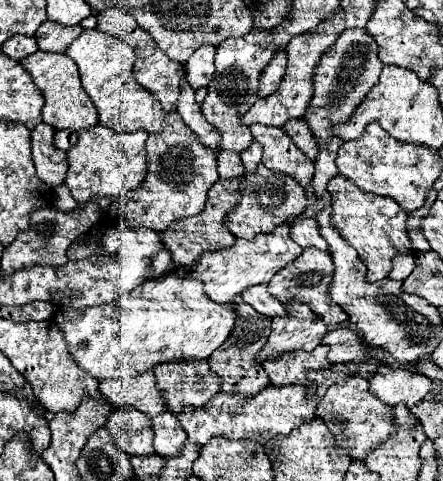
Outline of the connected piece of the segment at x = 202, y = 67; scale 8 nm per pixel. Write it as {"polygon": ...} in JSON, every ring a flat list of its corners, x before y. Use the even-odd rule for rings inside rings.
{"polygon":[[203,44,187,60,187,64,185,64,185,68,187,68,187,82,193,88,203,88,203,86,207,86,211,82,211,76,215,72,213,58,215,58,215,48,211,44]]}

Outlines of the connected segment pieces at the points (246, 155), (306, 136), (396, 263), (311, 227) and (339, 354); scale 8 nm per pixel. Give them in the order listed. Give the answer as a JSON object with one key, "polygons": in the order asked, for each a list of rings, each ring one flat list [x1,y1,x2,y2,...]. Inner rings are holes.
{"polygons":[[[253,142,247,150,241,152,241,160,243,160,245,172,255,172,257,164,261,162,261,154,263,154,263,148,261,148,261,144,257,144,257,142]],[[295,118,295,120,289,120,283,128,285,128,285,132,293,138,295,146,297,146,299,150,303,150,305,156,307,156,311,162,315,162,315,160,317,160,317,152,319,152,319,148,321,148,321,142,313,136,313,132,309,130,307,122,305,122,303,118]],[[401,254,393,258,393,270,389,278,393,280,405,280,413,272,413,254]],[[305,218,305,220,295,220,291,226,291,238,301,246,301,248,319,248,319,250,327,250,329,244,327,240,321,236,319,232,319,224,313,218]],[[337,328,325,334,323,344,329,344,329,362,363,362,375,358,375,348,369,348,353,330]]]}

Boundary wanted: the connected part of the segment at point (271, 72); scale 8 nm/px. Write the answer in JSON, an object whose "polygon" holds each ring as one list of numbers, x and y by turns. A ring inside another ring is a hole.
{"polygon":[[281,50,273,56,273,60,269,62,269,66,261,72,261,78,259,78,259,98,267,98,271,96,277,88,279,88,279,82,285,74,285,68,287,68,287,54]]}

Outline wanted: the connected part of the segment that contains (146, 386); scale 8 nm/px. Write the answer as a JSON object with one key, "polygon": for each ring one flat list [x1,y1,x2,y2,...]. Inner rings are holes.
{"polygon":[[151,370,141,372,133,378,105,380,99,384,99,390,117,406,135,406,137,410,147,412,151,416,159,416,167,412,165,396,157,388,157,382]]}

